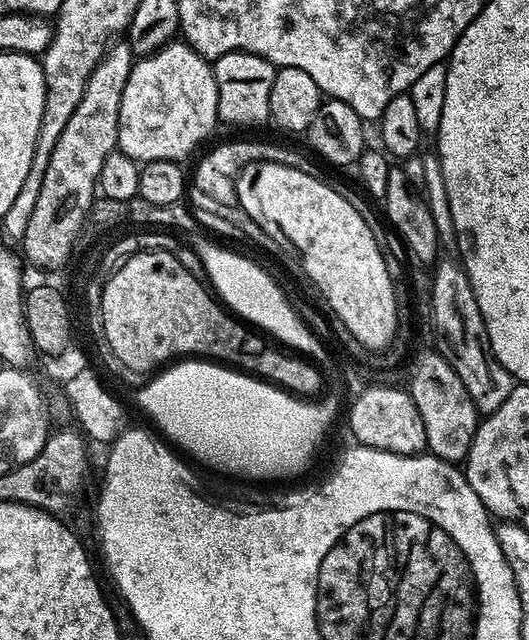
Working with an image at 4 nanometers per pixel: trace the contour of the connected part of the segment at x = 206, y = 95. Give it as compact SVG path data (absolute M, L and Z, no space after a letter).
M174 39L156 52L139 56L135 60L124 87L124 95L120 99L118 149L124 155L139 163L181 162L182 157L188 156L218 124L218 92L211 62L199 55L189 43Z

